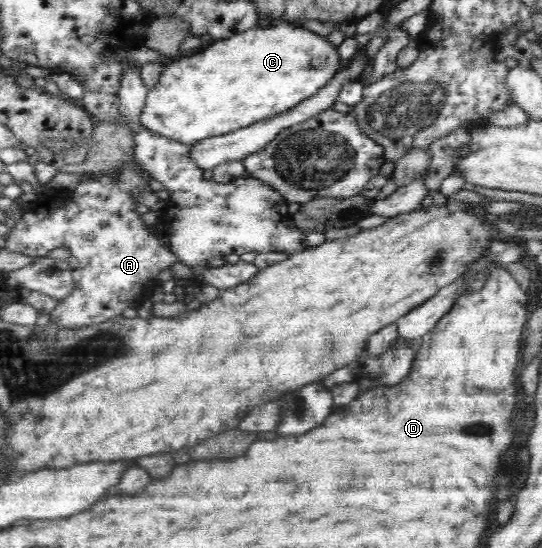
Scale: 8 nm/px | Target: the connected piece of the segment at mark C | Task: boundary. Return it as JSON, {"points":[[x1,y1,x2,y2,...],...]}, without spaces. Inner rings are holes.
{"points":[[278,21,267,22,267,24,262,24,239,33,237,36,227,38,227,40,221,39,215,41,208,48,195,51,195,56,185,57,181,55,181,60,175,60,175,62,171,62,169,66,165,66,161,76,159,76,157,80,157,86,153,86,147,94,145,106,143,106,141,114,139,114,139,123,143,128,149,130,149,132,161,133,161,136,167,137,171,141,179,141,188,145,192,145,197,141,203,141,209,137,232,133,234,130,251,126,251,124,255,124,255,122,259,122,259,120,265,120,265,118,271,118,271,116,275,116,275,114,281,114,281,112,285,112,285,110,297,106,299,102,303,102,303,100,315,96,315,94,317,94,317,92,319,92,319,90,321,90,321,88,323,88,323,86,325,86,325,84,340,70,341,60,344,60,344,58,339,52,339,48,329,43,326,37,309,31,303,26,293,26,293,24],[313,58,325,58,327,60,326,66,323,68,313,68,311,65,311,60,313,60]]}

